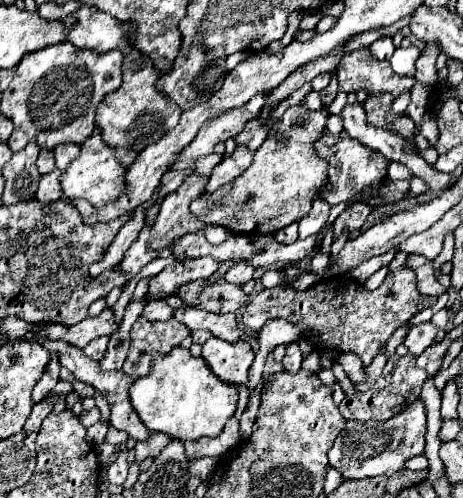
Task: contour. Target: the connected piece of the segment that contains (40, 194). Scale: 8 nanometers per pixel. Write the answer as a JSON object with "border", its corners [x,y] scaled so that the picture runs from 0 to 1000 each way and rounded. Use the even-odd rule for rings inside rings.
{"border":[[[119,339],[102,351],[89,351],[89,363],[84,363],[84,376],[80,376],[80,404],[89,408],[110,408],[110,404],[123,404],[136,396],[132,388],[132,376],[127,376],[127,351],[132,343]]]}

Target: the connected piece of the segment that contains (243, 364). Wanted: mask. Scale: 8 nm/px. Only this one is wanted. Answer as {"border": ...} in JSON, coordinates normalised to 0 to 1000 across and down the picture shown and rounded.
{"border":[[[456,677],[438,693],[438,713],[451,741],[495,773],[533,773],[538,741],[546,733],[551,709],[538,685],[490,689],[482,681]]]}

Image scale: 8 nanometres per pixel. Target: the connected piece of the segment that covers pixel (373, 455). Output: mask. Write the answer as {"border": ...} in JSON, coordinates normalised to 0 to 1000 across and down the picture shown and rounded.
{"border":[[[909,801],[875,817],[836,845],[749,845],[741,873],[724,882],[711,906],[711,934],[737,946],[741,962],[793,962],[814,954],[853,954],[875,942],[875,926],[914,914],[922,865],[922,821]]]}

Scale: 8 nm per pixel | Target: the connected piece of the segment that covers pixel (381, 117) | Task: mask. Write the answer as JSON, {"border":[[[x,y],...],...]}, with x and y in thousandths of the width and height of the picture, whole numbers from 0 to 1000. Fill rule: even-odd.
{"border":[[[801,187],[784,207],[788,227],[793,227],[793,243],[810,255],[827,255],[836,263],[849,263],[844,247],[832,235],[832,227],[844,219],[849,203],[853,203],[853,195],[840,187]]]}

